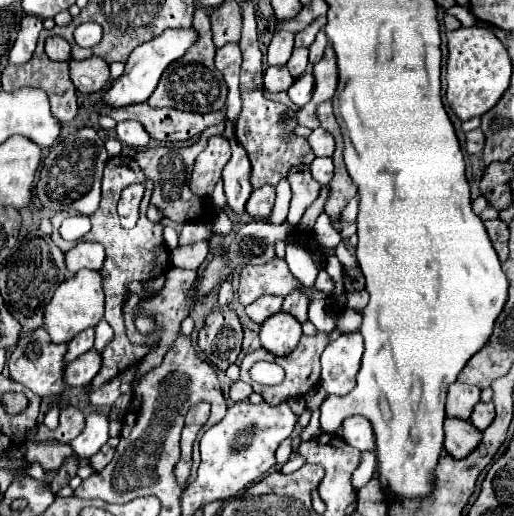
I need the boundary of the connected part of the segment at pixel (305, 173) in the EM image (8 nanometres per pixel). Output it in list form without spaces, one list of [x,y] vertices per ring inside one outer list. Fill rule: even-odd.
[[[306,164],[292,167],[287,174],[287,180],[293,190],[293,200],[291,200],[291,210],[289,210],[287,220],[297,224],[303,212],[309,208],[309,204],[319,196],[321,184],[313,180],[310,166]]]

